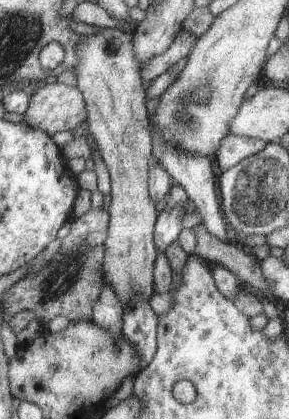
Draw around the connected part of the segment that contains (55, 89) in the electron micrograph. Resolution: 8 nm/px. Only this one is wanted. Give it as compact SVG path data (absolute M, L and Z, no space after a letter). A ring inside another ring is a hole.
M60 80L57 83L47 83L41 85L35 95L31 95L29 107L24 114L24 123L32 126L33 129L44 130L53 138L55 133L72 131L85 121L84 97L81 97L79 89L70 80Z

